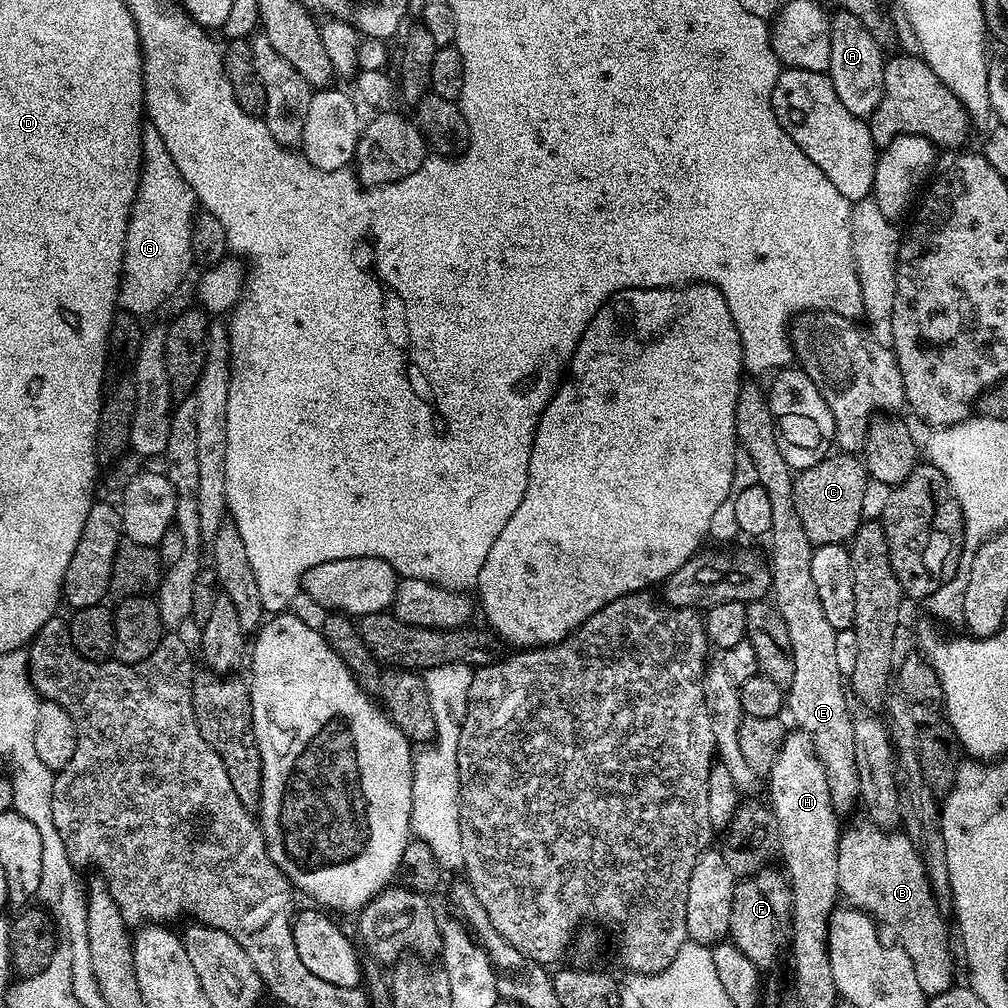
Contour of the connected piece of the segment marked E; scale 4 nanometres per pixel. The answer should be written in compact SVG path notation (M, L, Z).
M741 383L736 403L736 438L742 451L750 454L750 462L754 462L756 483L762 485L766 498L770 498L770 530L766 534L766 541L772 547L770 592L777 610L782 618L786 618L794 658L794 678L786 685L786 712L796 719L795 727L811 740L812 748L822 762L822 770L826 770L832 809L844 814L860 804L860 787L858 766L854 762L854 716L848 713L850 696L846 691L846 678L838 670L834 651L838 629L830 626L822 611L822 602L818 602L818 590L810 574L814 545L810 538L806 538L802 518L798 518L794 506L794 470L780 449L776 420L763 387Z

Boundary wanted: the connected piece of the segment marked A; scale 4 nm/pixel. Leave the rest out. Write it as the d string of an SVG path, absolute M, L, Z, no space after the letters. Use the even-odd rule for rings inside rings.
M843 10L833 11L830 16L830 66L827 73L832 78L834 91L838 93L838 98L842 101L842 106L850 110L850 114L861 118L871 117L872 111L878 106L878 102L884 93L884 65L886 56L880 53L881 41L854 18L854 14Z

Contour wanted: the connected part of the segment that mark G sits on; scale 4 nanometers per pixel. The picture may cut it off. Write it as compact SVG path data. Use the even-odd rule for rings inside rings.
M150 122L143 125L144 160L140 181L128 219L124 243L124 271L120 277L119 307L137 318L156 312L176 291L194 268L192 222L198 201L190 182L182 178L162 134Z

